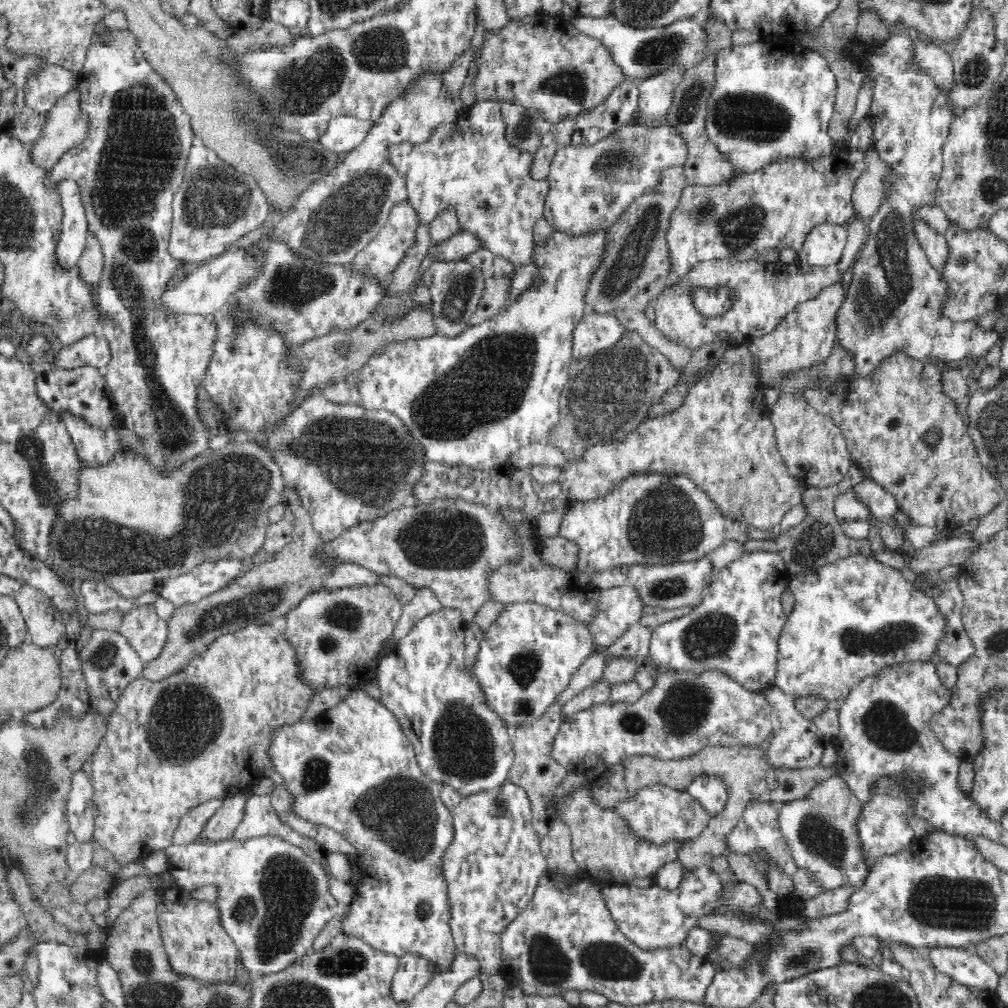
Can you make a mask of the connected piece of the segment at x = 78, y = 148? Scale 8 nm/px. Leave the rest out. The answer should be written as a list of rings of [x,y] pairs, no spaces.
[[[110,29],[110,32],[112,32],[112,44],[110,46],[102,46],[101,42],[99,42],[99,34],[97,34],[97,31],[95,32],[95,40],[88,50],[87,60],[84,62],[83,70],[77,79],[78,89],[81,94],[79,107],[81,108],[81,112],[87,115],[88,120],[88,138],[82,141],[81,144],[69,148],[63,154],[62,158],[50,170],[45,172],[45,183],[48,186],[58,187],[60,182],[71,180],[77,184],[78,196],[85,210],[89,236],[93,236],[101,244],[104,257],[104,266],[99,287],[96,290],[96,299],[100,309],[106,313],[106,320],[104,320],[104,327],[101,331],[110,347],[109,362],[104,367],[106,382],[112,391],[113,399],[118,410],[120,428],[126,428],[126,430],[132,430],[132,432],[138,434],[140,455],[153,470],[164,474],[164,472],[175,472],[176,468],[182,468],[190,460],[196,460],[198,456],[206,454],[208,450],[211,450],[210,436],[213,436],[210,428],[206,426],[204,418],[200,416],[197,402],[198,388],[202,386],[206,378],[206,372],[208,372],[208,366],[210,366],[210,360],[214,356],[214,348],[217,342],[216,334],[218,334],[218,327],[216,327],[217,317],[215,315],[188,314],[165,316],[161,312],[161,306],[159,306],[161,294],[167,288],[171,287],[171,284],[187,270],[182,264],[177,264],[175,260],[170,258],[167,251],[167,242],[171,229],[171,218],[173,217],[172,200],[184,176],[184,164],[186,164],[187,154],[196,139],[191,130],[189,115],[185,113],[176,94],[168,87],[162,76],[156,73],[152,69],[152,65],[146,61],[144,53],[138,48],[136,37],[132,34],[132,31],[129,29]]]

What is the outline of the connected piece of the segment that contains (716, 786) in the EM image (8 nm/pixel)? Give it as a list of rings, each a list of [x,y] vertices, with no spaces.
[[[704,774],[694,779],[694,782],[686,788],[686,792],[702,803],[704,808],[716,816],[727,803],[727,790],[724,783],[717,776]]]

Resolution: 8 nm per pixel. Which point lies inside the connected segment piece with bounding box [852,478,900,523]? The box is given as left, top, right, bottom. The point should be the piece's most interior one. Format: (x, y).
(883, 505)

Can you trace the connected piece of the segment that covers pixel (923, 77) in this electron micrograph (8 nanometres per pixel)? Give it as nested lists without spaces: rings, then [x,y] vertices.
[[[907,32],[890,35],[883,44],[875,46],[867,56],[866,77],[871,77],[874,92],[867,114],[872,125],[873,146],[880,160],[887,166],[885,182],[886,198],[874,216],[869,217],[869,238],[861,248],[854,266],[852,280],[846,288],[844,302],[836,311],[836,347],[844,349],[854,360],[851,378],[867,380],[892,356],[906,355],[920,362],[932,361],[945,366],[948,362],[965,359],[982,359],[995,346],[999,333],[985,329],[978,319],[954,320],[944,315],[944,304],[951,299],[951,288],[941,270],[932,266],[916,235],[916,212],[925,207],[936,208],[937,186],[943,168],[943,148],[950,128],[958,112],[951,98],[939,88],[935,79],[922,70],[916,60],[916,44]]]

